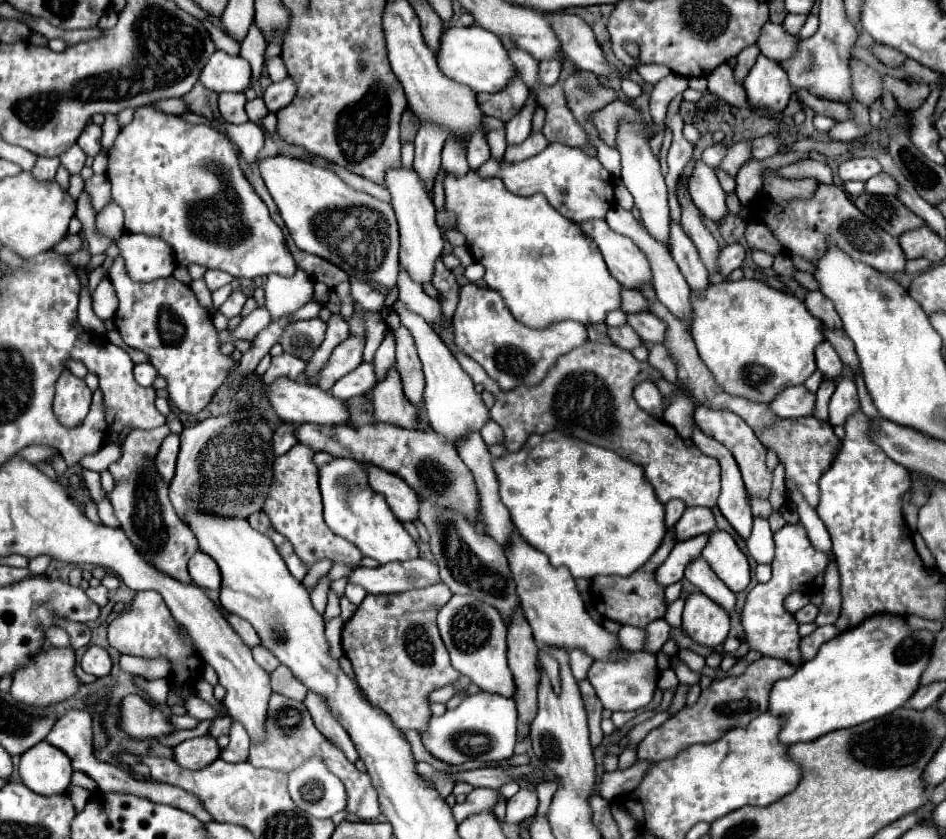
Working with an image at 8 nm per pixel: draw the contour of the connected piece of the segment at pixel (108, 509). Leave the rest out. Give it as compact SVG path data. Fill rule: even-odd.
M103 500L101 504L97 504L97 508L99 508L99 518L101 518L101 522L103 522L105 526L115 526L115 528L119 528L119 522L117 522L117 518L113 516L113 506L111 506L109 500Z

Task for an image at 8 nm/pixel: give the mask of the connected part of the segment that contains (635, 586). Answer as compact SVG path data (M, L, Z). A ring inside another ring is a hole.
M667 532L659 550L649 558L649 562L643 568L639 568L631 576L625 576L625 578L623 576L595 576L591 580L591 594L593 594L593 602L595 602L597 612L609 620L615 620L621 624L631 624L631 626L641 626L641 628L645 628L649 622L653 622L657 618L663 618L665 610L667 610L663 586L659 586L655 582L653 574L665 562L665 558L673 550L673 546L675 546L675 540Z

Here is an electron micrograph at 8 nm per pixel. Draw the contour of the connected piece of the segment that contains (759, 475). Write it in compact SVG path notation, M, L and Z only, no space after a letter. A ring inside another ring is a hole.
M697 406L695 422L701 428L701 432L705 432L709 438L715 438L725 448L731 450L731 454L737 460L739 470L743 474L747 494L753 498L769 498L771 488L773 488L773 472L767 468L767 462L765 462L767 448L761 444L761 440L755 436L755 432L747 426L747 422L729 410L713 410L713 408L705 408L705 406Z

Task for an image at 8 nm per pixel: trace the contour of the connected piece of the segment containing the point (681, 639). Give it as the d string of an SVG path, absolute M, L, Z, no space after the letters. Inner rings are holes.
M673 630L673 638L677 640L677 644L679 644L681 648L691 648L691 650L703 654L703 656L709 656L711 652L715 652L715 650L711 650L711 648L705 648L705 646L701 646L701 644L697 644L697 642L693 642L693 640L689 640L689 638L685 638L685 634L683 634L681 630Z

